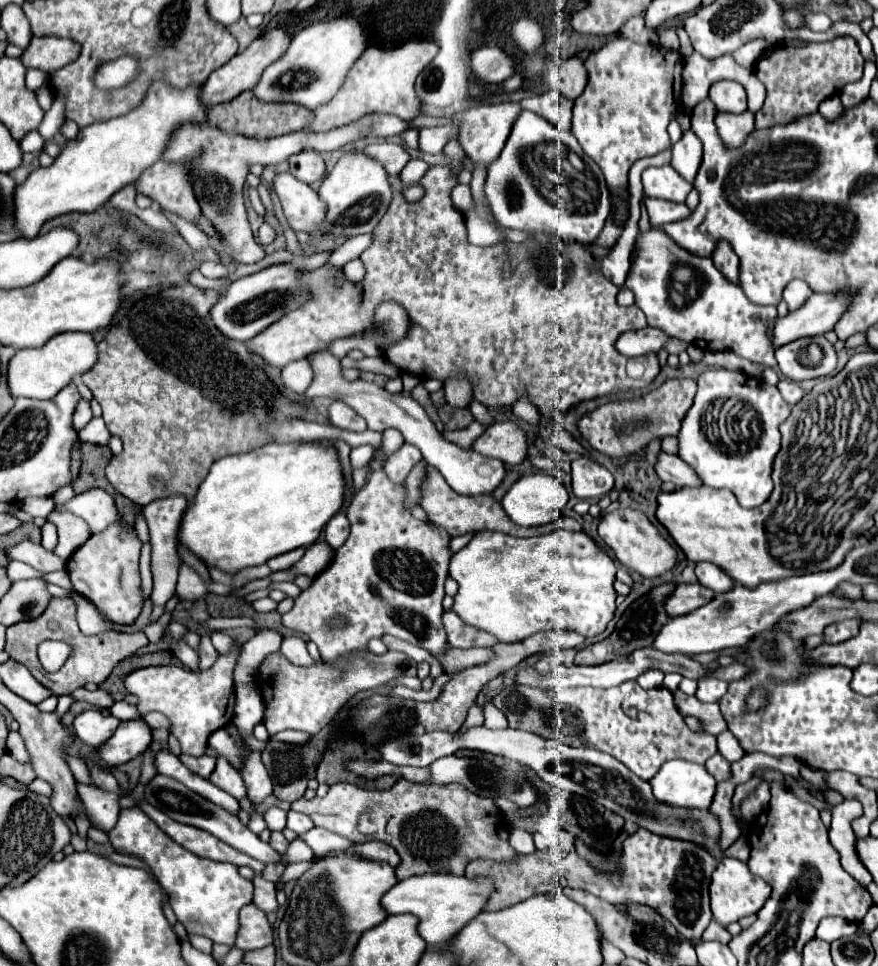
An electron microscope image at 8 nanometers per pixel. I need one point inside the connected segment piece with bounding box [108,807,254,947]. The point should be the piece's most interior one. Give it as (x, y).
(206, 896)

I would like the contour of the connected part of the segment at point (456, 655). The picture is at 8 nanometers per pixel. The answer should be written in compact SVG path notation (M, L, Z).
M448 646L446 653L438 659L446 670L462 670L472 665L482 665L494 659L492 649L456 649Z

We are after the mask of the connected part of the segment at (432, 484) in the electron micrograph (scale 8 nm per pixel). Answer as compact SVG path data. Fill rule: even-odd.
M428 467L428 477L422 485L422 509L428 513L428 519L440 527L444 527L448 531L448 535L456 537L456 535L464 535L464 533L472 533L472 531L482 531L482 529L490 529L490 531L502 531L506 535L512 537L532 537L532 535L544 535L550 533L558 527L564 529L572 529L572 531L580 531L580 523L572 517L560 517L554 519L548 525L540 525L540 527L520 527L520 525L512 525L512 521L508 519L508 515L502 511L500 503L494 501L492 495L478 495L478 497L462 497L456 491L452 491L452 487L444 481L444 477L440 475L438 469Z

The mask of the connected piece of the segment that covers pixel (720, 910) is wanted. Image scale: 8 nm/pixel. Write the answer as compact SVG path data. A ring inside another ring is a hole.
M724 857L714 875L712 875L712 883L710 883L710 901L712 901L712 913L714 913L714 919L722 925L728 925L732 921L738 921L746 915L752 915L752 913L758 913L760 907L766 903L770 895L770 887L768 883L764 883L764 879L756 877L750 873L748 865L740 859L730 859L730 857Z

